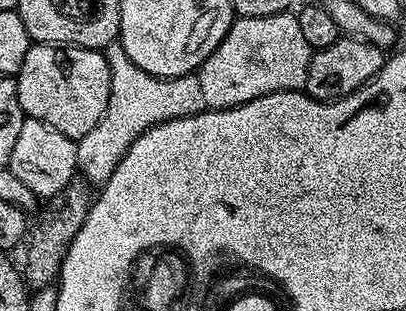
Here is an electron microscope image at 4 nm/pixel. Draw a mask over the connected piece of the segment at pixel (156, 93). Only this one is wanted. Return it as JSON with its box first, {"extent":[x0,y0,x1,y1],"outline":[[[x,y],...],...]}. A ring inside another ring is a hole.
{"extent":[76,43,205,185],"outline":[[[113,43],[106,50],[110,67],[110,99],[102,119],[86,136],[76,141],[76,168],[79,176],[89,184],[103,185],[108,181],[116,164],[124,153],[148,129],[164,121],[173,121],[179,117],[189,117],[205,108],[202,99],[200,78],[196,75],[187,77],[155,77],[142,67],[138,67],[126,55],[118,43]]]}

